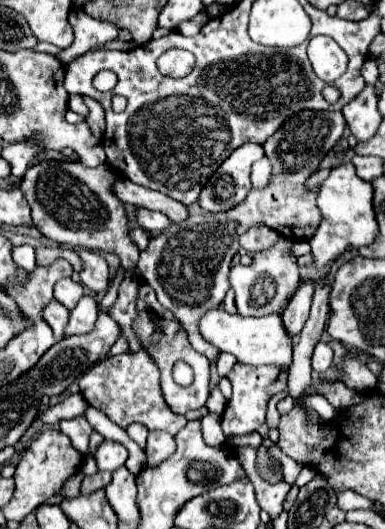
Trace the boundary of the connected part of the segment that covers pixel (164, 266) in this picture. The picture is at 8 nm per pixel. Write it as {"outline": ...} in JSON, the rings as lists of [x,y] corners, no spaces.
{"outline":[[[301,111],[301,115],[289,119],[285,127],[267,139],[267,145],[263,145],[265,155],[273,165],[271,183],[263,191],[253,189],[241,207],[233,207],[231,211],[199,213],[181,223],[173,223],[167,231],[153,237],[147,249],[141,253],[137,273],[157,293],[159,303],[167,307],[185,327],[191,347],[203,353],[207,359],[215,361],[219,353],[215,347],[211,347],[211,343],[205,343],[199,331],[195,331],[195,323],[199,321],[199,315],[207,311],[207,307],[221,305],[225,293],[229,291],[227,273],[231,269],[233,255],[239,251],[239,235],[257,225],[267,225],[285,239],[293,241],[309,241],[315,235],[321,223],[321,211],[315,203],[317,193],[309,191],[305,183],[319,169],[323,157],[341,139],[343,127],[341,113]]]}

